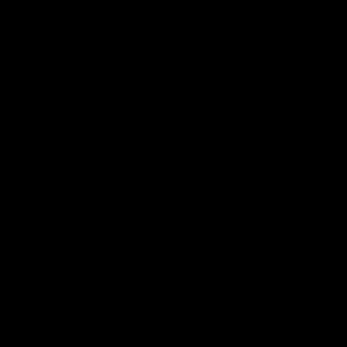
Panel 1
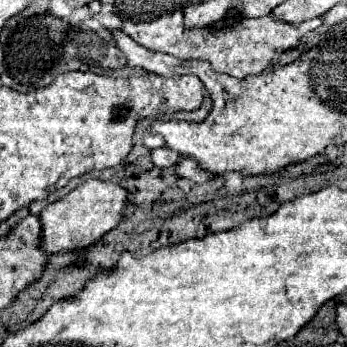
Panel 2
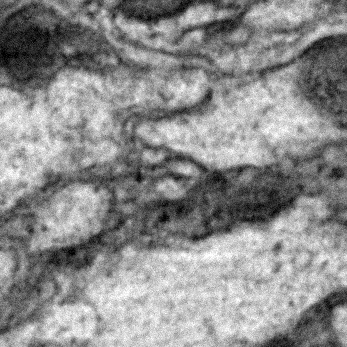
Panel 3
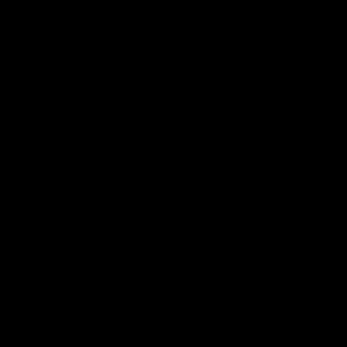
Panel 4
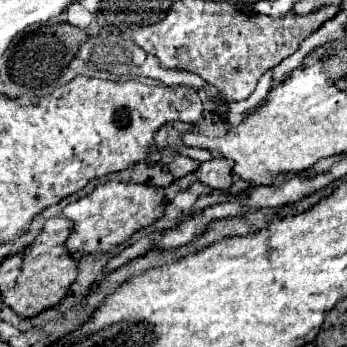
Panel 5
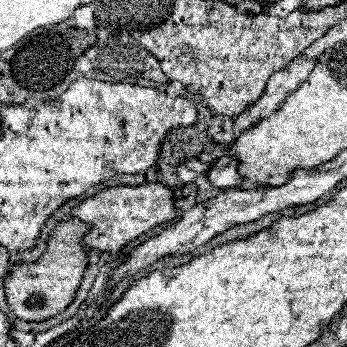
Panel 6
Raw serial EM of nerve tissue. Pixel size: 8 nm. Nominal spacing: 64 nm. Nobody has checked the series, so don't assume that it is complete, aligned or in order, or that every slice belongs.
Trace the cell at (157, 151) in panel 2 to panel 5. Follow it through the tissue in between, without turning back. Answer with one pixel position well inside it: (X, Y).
(181, 165)

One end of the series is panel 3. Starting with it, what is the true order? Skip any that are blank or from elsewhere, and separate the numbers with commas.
3, 2, 5, 6

